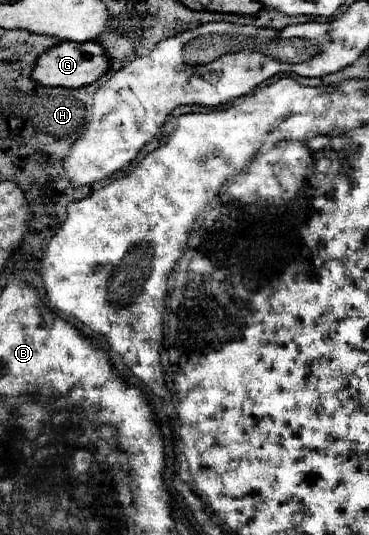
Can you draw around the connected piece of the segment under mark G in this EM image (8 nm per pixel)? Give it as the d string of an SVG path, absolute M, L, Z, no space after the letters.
M59 42L49 52L43 52L33 68L33 80L43 86L61 86L61 88L83 88L93 84L109 70L109 56L99 42Z

